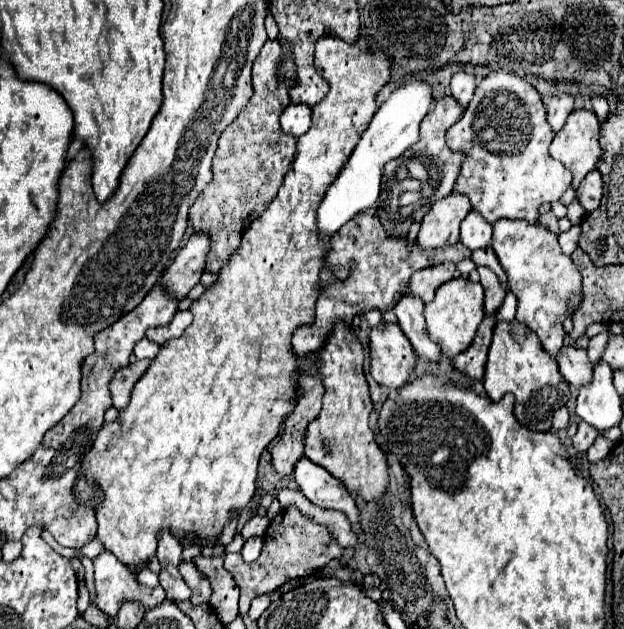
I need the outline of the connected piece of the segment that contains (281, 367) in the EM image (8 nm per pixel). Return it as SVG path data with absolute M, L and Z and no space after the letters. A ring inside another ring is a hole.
M322 36L316 42L316 52L314 52L314 66L318 70L318 74L330 84L328 94L312 108L312 126L308 128L306 134L302 134L296 142L296 154L294 154L294 162L290 166L290 170L286 172L282 186L278 190L278 194L274 196L274 200L268 204L268 208L248 226L248 230L242 234L242 242L240 246L232 252L232 256L228 258L228 262L222 266L222 270L218 272L218 280L206 288L206 292L192 302L190 312L194 316L192 324L184 330L184 334L176 340L170 340L162 346L160 354L152 360L150 368L146 370L146 374L136 382L130 402L128 406L120 412L120 416L114 422L104 422L104 426L100 428L94 446L90 448L90 452L84 456L76 486L74 486L74 496L78 502L90 502L94 498L94 490L100 488L102 490L102 500L96 506L96 520L98 520L98 530L96 530L96 538L102 542L104 550L112 552L124 566L128 568L144 568L150 560L150 556L156 554L156 546L158 546L158 532L168 530L170 534L176 534L176 540L180 544L184 544L184 538L192 532L196 534L196 544L204 548L204 544L214 544L216 538L222 534L224 526L240 516L242 508L248 506L248 502L252 500L254 492L256 492L256 474L258 474L258 460L260 454L264 452L264 448L276 438L280 424L284 420L284 416L292 410L294 398L296 398L296 390L294 390L294 382L292 378L298 374L298 362L296 356L292 352L290 346L290 338L294 334L296 328L310 324L312 322L312 314L314 314L314 302L318 298L318 290L320 290L320 270L324 268L324 254L326 248L320 244L318 240L318 228L316 228L316 208L322 202L328 186L332 184L332 180L338 176L342 164L348 160L348 154L352 154L356 142L360 140L360 134L364 132L364 128L368 126L372 114L376 112L376 92L388 82L390 76L390 60L380 54L378 50L362 50L358 44L348 44L344 40L340 40L338 36Z

